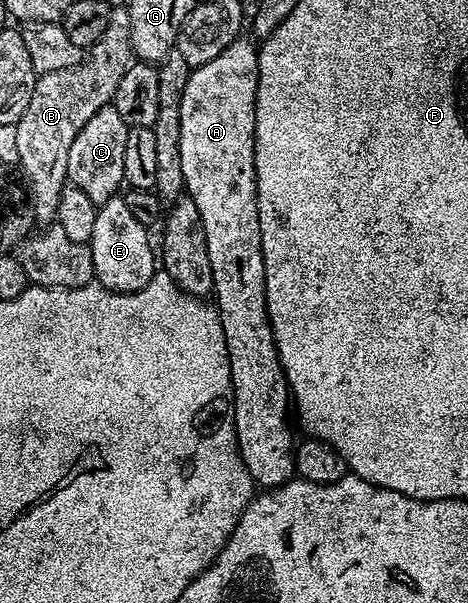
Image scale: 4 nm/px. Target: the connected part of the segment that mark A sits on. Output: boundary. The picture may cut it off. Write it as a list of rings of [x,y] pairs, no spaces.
[[[240,36],[236,38],[221,56],[209,60],[209,64],[201,64],[194,67],[189,76],[189,84],[185,84],[185,92],[181,96],[181,172],[186,197],[197,204],[197,212],[201,212],[201,224],[205,224],[205,240],[209,244],[209,264],[213,267],[213,291],[214,309],[217,311],[217,326],[221,331],[222,345],[227,348],[227,366],[231,369],[231,397],[235,407],[235,444],[237,453],[249,472],[252,483],[264,491],[273,490],[277,486],[283,486],[296,477],[295,452],[293,441],[291,442],[291,430],[287,427],[287,410],[292,409],[293,399],[291,386],[283,371],[284,366],[279,359],[279,353],[275,347],[275,334],[271,330],[271,318],[267,315],[267,289],[265,288],[265,260],[261,248],[261,224],[259,223],[259,193],[255,183],[255,101],[257,100],[257,80],[259,79],[259,51],[256,43],[250,37]]]

